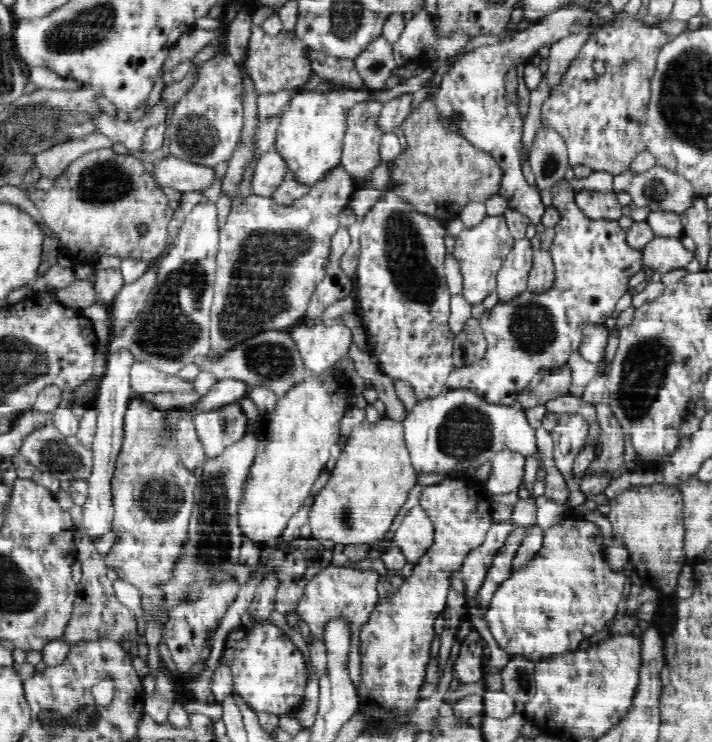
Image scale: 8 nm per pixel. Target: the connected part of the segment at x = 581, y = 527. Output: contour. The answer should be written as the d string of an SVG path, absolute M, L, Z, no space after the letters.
M578 516L558 521L543 532L542 546L534 558L495 590L485 609L485 617L494 639L506 653L520 654L536 662L550 655L574 651L614 618L618 602L624 596L626 577L622 569L616 570L607 559L607 548L592 541L590 534L596 528L594 523Z

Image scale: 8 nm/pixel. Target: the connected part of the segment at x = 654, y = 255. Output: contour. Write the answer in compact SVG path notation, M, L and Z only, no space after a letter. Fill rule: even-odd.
M654 236L654 238L640 250L640 271L645 274L648 270L652 270L652 272L661 272L663 275L665 272L670 272L670 270L678 268L678 266L686 266L686 264L693 259L693 255L693 253L682 245L680 237Z

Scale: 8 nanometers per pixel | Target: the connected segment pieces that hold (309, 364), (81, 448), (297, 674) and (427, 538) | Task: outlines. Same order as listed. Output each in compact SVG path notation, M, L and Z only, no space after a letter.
M300 321L288 331L304 368L317 373L334 368L334 364L348 353L352 343L350 329L343 322L336 321L331 326L322 323L307 326Z
M46 426L26 438L21 448L21 456L42 472L51 472L58 480L86 480L92 476L96 451L92 444L84 444L76 435L64 435L58 427Z
M260 622L251 631L246 631L244 640L238 642L231 670L234 693L242 697L256 714L266 712L280 718L298 712L304 703L310 674L320 674L314 663L310 663L312 661L306 660L304 652L278 626Z
M416 505L403 517L395 532L395 541L409 562L417 563L435 541L434 521L424 506Z

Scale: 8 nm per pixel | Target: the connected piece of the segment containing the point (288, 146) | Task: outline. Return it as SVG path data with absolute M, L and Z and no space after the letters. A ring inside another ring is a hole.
M426 69L417 76L403 79L398 87L374 92L346 88L298 91L282 108L282 120L275 148L286 156L290 171L298 174L300 181L310 183L312 186L322 179L323 174L331 170L335 164L341 162L348 115L357 102L372 98L383 103L403 94L418 92L427 86L432 76L434 76L434 71Z

